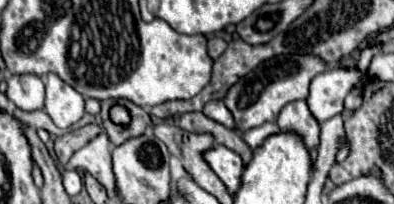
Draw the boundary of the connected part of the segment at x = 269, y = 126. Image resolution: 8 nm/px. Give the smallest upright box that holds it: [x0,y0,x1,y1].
[241,122,279,150]

